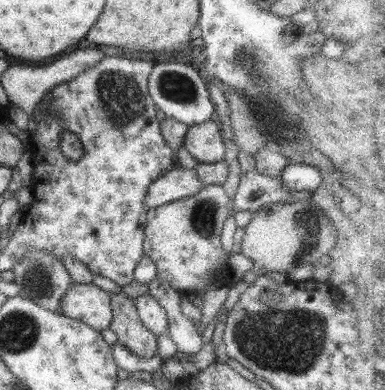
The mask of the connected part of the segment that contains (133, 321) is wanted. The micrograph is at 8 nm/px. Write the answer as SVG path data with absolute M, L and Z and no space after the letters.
M123 292L109 293L111 303L111 323L109 329L116 335L116 342L141 358L152 357L157 349L157 337L147 331L138 317L134 300Z

